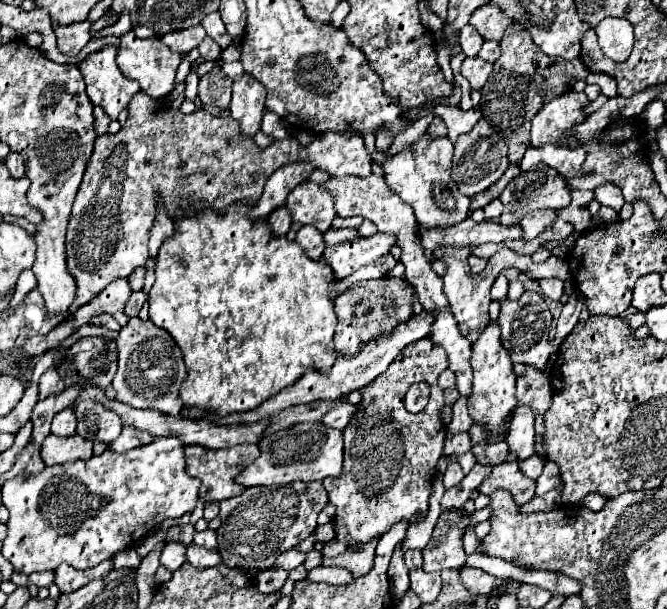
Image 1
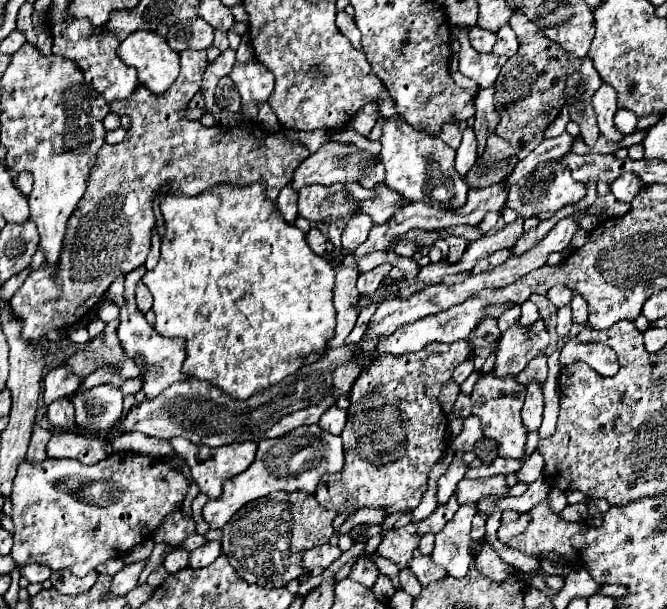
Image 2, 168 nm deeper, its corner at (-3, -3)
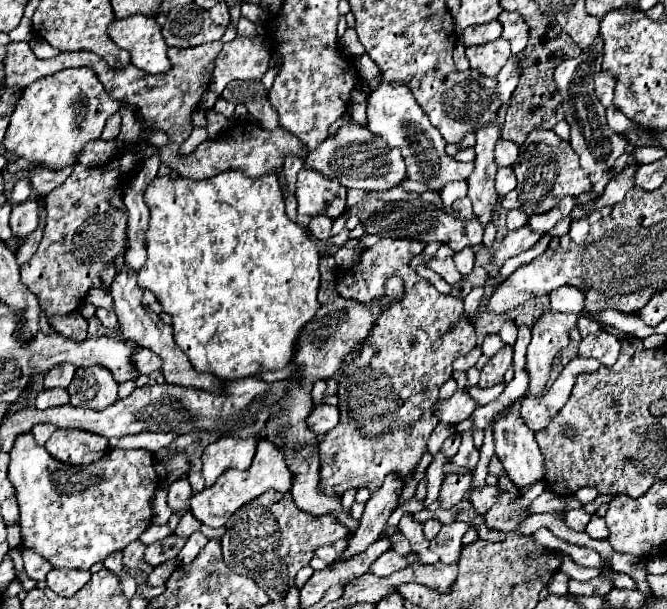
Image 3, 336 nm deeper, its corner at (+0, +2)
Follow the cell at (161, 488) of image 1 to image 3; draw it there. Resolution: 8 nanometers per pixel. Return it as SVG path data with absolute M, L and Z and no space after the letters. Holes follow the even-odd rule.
M25 432L21 436L15 438L13 450L11 450L11 464L9 464L9 480L17 490L17 500L19 500L19 508L21 508L21 536L23 536L23 548L31 548L39 554L43 554L45 558L49 558L49 562L53 562L55 568L77 568L77 570L89 570L95 562L103 562L109 554L113 554L115 550L123 550L127 544L131 544L133 540L137 540L145 528L151 524L153 518L153 510L151 510L151 502L153 502L153 494L159 486L159 476L155 472L153 466L153 456L149 450L143 448L133 448L133 450L109 450L105 452L105 456L89 466L69 466L63 464L59 460L55 460L53 456L47 454L47 450L43 446L39 446L33 438L31 432Z

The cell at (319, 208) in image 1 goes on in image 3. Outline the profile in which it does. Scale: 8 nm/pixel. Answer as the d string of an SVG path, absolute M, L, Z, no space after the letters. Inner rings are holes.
M303 166L303 170L297 176L295 196L299 214L329 214L335 220L347 210L347 190L339 182L325 178L317 170L309 170L309 166Z

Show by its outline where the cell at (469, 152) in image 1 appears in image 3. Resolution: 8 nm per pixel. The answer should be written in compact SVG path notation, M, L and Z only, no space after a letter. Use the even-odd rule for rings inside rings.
M499 140L495 146L495 160L497 166L511 166L519 156L519 146L509 140Z

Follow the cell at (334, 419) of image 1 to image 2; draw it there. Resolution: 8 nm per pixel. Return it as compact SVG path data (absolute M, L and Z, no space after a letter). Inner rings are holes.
M330 407L324 415L322 415L322 419L320 419L320 427L324 429L324 431L328 431L328 433L332 433L332 435L340 435L342 433L342 429L344 429L344 423L346 423L346 411L344 409L340 409L340 407Z

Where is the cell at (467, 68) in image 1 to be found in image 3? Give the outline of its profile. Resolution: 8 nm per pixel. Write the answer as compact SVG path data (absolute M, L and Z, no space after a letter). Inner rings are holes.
M497 38L495 42L481 46L469 46L467 58L473 70L481 70L483 76L497 76L505 62L511 58L511 46L505 38Z

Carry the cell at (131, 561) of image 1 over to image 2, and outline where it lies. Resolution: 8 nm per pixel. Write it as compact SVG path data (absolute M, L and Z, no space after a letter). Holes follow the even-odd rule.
M116 557L116 558L109 559L102 565L99 565L96 568L96 571L98 571L99 574L114 576L124 566L125 566L125 563L123 562L123 560L120 557Z

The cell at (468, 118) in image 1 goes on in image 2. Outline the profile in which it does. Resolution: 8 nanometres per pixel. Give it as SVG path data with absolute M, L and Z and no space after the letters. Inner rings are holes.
M466 127L464 129L464 135L462 135L462 143L460 147L456 149L456 171L464 177L468 173L468 169L472 167L474 159L476 159L476 137L474 137L474 131L472 127Z

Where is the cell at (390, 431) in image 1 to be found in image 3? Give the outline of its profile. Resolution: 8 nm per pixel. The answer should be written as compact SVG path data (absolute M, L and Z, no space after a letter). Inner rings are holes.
M381 238L375 246L363 250L359 262L351 268L337 268L335 270L335 288L343 298L355 300L359 304L371 306L385 298L385 282L391 276L403 280L405 294L397 302L383 302L383 310L375 320L375 326L365 338L357 358L343 370L337 386L339 396L339 424L325 434L319 444L321 454L321 490L329 496L343 494L349 488L369 488L377 490L383 484L383 478L389 472L397 472L407 482L421 454L427 450L427 440L433 428L439 424L439 418L433 414L433 406L439 398L439 388L451 378L451 364L457 356L467 354L475 348L475 328L471 326L469 318L463 312L463 300L453 296L443 296L435 290L435 286L421 278L411 266L411 258L425 250L425 242L417 240L393 240Z

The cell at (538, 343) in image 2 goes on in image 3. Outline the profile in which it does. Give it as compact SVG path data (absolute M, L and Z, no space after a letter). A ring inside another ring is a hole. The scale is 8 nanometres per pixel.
M505 346L499 354L495 354L485 368L481 370L481 378L479 378L479 388L491 388L499 382L503 382L503 374L507 372L507 368L513 364L513 348Z

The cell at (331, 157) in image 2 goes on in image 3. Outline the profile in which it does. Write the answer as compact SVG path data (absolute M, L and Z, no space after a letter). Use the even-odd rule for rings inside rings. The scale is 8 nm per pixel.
M349 120L333 136L321 142L321 146L309 152L305 164L323 176L337 180L345 188L359 188L365 192L385 192L405 180L405 162L401 158L401 150L389 148L381 136L369 132L367 126L361 126L355 120Z

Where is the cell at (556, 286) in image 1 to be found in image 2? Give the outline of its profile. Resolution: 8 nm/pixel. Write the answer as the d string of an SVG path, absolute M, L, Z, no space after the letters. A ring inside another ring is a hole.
M552 287L550 291L548 291L548 299L560 309L560 307L564 307L564 305L568 305L570 303L570 297L572 297L572 291L568 289L568 287Z

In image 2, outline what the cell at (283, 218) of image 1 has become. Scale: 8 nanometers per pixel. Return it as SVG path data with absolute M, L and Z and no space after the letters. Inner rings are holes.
M284 187L276 199L276 205L278 205L278 211L282 213L282 217L288 221L288 223L296 223L296 215L298 215L298 209L296 209L296 201L298 201L298 193L294 189Z

